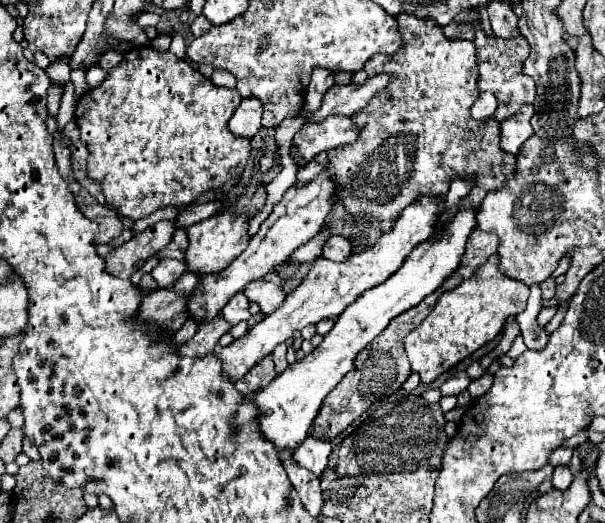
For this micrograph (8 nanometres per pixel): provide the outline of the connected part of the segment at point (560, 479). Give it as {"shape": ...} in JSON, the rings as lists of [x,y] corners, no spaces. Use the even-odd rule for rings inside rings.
{"shape":[[[554,467],[554,475],[552,475],[552,485],[556,489],[568,489],[568,485],[572,483],[572,473],[570,467]]]}

